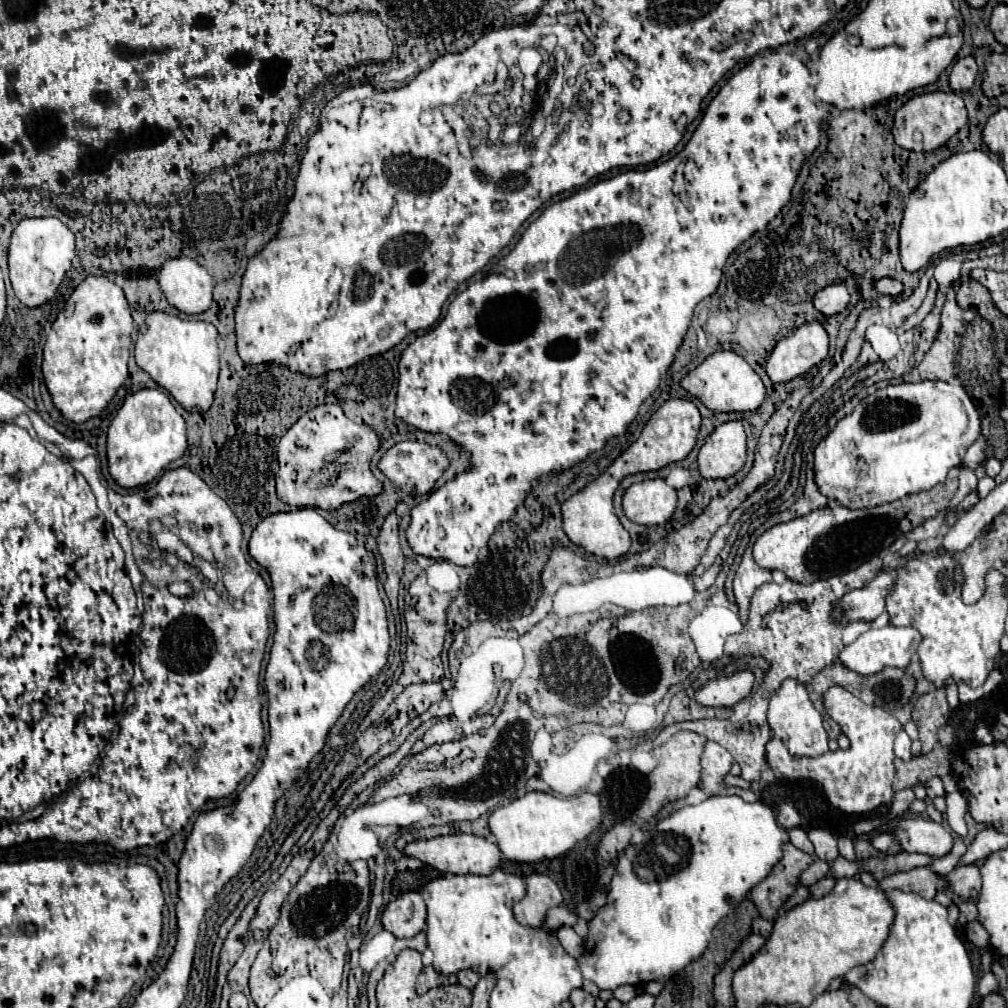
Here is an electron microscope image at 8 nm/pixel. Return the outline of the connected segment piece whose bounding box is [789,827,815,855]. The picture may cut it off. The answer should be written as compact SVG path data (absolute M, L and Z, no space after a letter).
M801 827L789 829L789 841L791 841L797 849L803 849L803 853L811 853L811 855L815 853L815 849L813 849L813 845L811 845L807 833L805 833Z

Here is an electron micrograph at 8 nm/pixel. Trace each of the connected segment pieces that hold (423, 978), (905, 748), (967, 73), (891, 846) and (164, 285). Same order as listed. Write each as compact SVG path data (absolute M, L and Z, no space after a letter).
M425 967L417 979L417 993L423 995L427 993L429 989L433 987L439 987L439 985L447 985L447 977L443 977L441 973L437 973L433 967Z
M901 731L897 735L897 739L895 739L895 755L899 759L903 759L903 761L911 761L913 759L913 755L911 755L911 739L909 739L909 735L905 731Z
M963 57L957 59L957 63L953 65L951 73L949 73L949 85L955 93L963 93L967 89L973 87L977 77L977 63L973 57Z
M877 833L877 835L871 839L871 845L873 845L875 849L879 849L881 853L885 853L885 855L895 855L895 853L901 851L897 839L895 839L893 835L889 835L889 833Z
M169 259L157 273L157 279L169 305L179 309L181 313L195 315L209 309L213 279L195 259Z

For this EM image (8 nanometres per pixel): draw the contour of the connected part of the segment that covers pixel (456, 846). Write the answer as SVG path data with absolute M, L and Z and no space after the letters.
M465 833L441 835L441 837L433 837L433 839L413 839L401 849L401 853L407 857L415 857L415 859L423 861L425 865L435 867L439 871L457 873L457 875L467 875L467 873L489 875L491 871L497 869L497 865L501 861L501 851L495 843L489 843L485 837L465 835Z

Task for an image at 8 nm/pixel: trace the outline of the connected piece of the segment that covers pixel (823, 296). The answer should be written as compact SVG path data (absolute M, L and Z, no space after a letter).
M835 283L835 285L827 285L825 289L821 289L819 293L815 293L813 297L813 305L819 313L823 313L825 317L829 315L837 315L841 313L849 303L849 291L845 289L845 285Z

